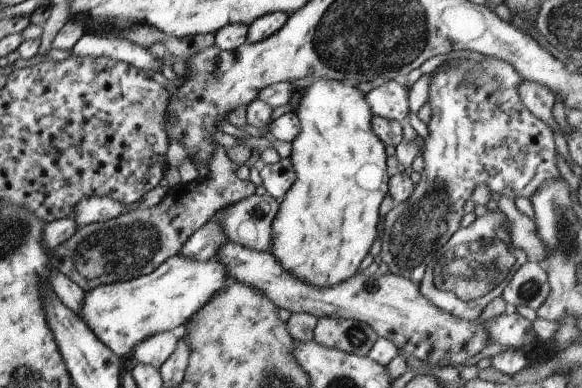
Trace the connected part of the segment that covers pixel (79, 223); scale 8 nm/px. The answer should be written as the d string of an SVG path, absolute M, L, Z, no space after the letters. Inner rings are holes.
M87 197L74 206L72 218L77 227L84 227L94 222L105 222L125 214L122 203L109 197Z

